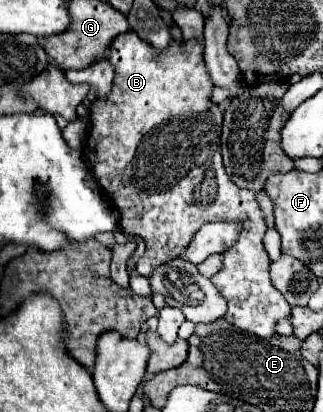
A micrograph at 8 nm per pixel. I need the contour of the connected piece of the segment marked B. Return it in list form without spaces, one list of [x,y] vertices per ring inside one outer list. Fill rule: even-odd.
[[[128,31],[128,35],[118,35],[108,51],[108,59],[116,71],[114,85],[108,93],[108,99],[98,99],[90,105],[92,127],[84,153],[92,165],[98,185],[106,195],[110,195],[112,203],[122,215],[120,229],[126,235],[142,237],[146,243],[146,251],[136,263],[136,271],[144,277],[152,275],[160,263],[176,259],[204,223],[240,221],[240,235],[236,243],[222,253],[222,269],[212,277],[212,283],[228,301],[228,311],[224,315],[226,321],[246,333],[270,339],[276,333],[276,321],[290,317],[290,305],[280,295],[280,291],[274,289],[268,275],[270,259],[262,243],[268,227],[256,201],[256,191],[236,187],[224,171],[220,155],[222,109],[210,101],[214,83],[208,75],[208,69],[204,67],[202,53],[204,49],[196,39],[182,43],[172,41],[168,51],[156,51],[156,47],[144,43],[144,39],[140,39],[134,31]]]

